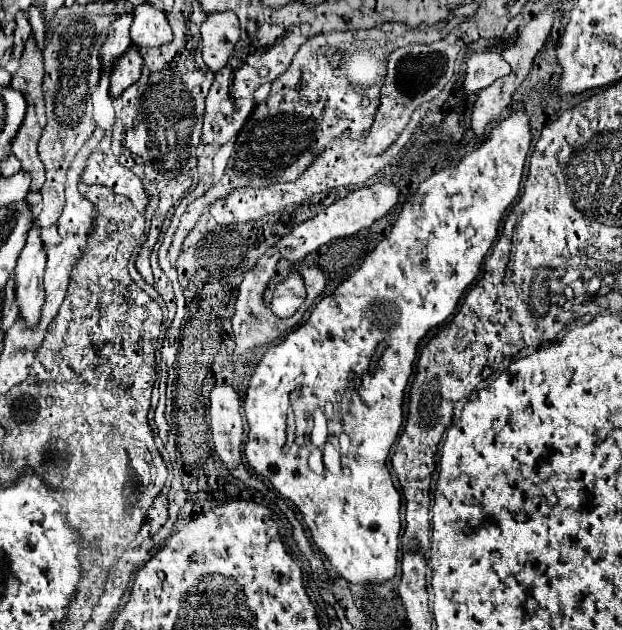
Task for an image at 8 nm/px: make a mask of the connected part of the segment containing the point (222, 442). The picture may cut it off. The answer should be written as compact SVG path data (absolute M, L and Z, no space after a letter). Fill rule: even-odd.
M215 385L211 391L211 437L215 453L239 481L249 481L251 473L243 465L243 419L239 395L229 385Z

